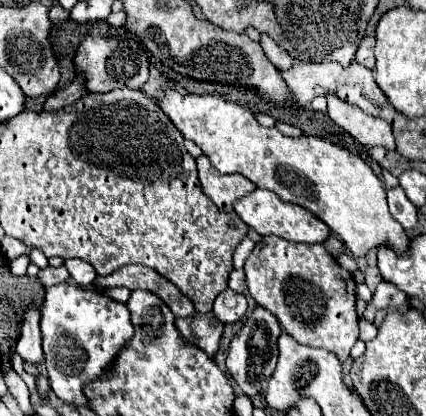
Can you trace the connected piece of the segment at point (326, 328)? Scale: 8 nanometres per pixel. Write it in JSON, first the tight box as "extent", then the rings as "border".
{"extent":[243,236,359,362],"border":[[[265,236],[259,244],[255,244],[243,270],[251,296],[257,300],[257,304],[265,306],[279,318],[281,328],[291,338],[305,346],[331,350],[339,356],[341,362],[349,358],[351,346],[359,338],[355,314],[355,280],[351,272],[347,272],[335,262],[335,258],[325,250],[323,244],[297,244],[277,236]]]}

